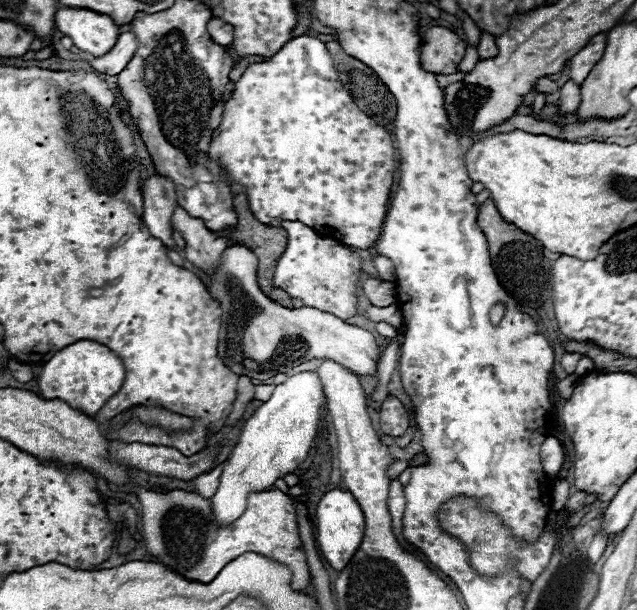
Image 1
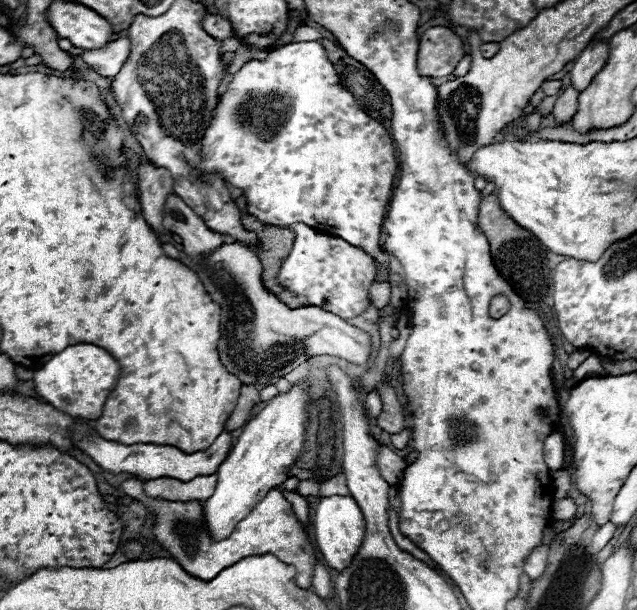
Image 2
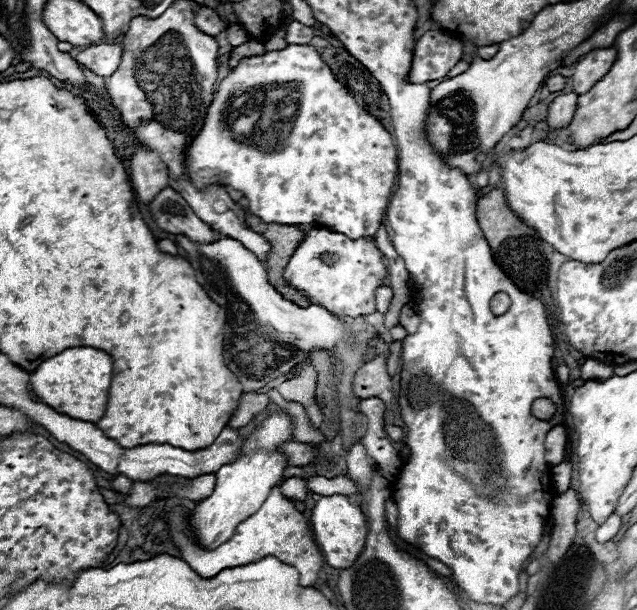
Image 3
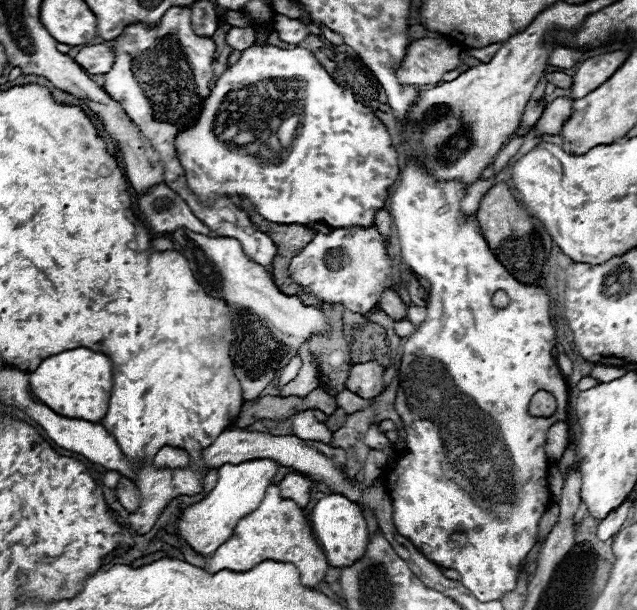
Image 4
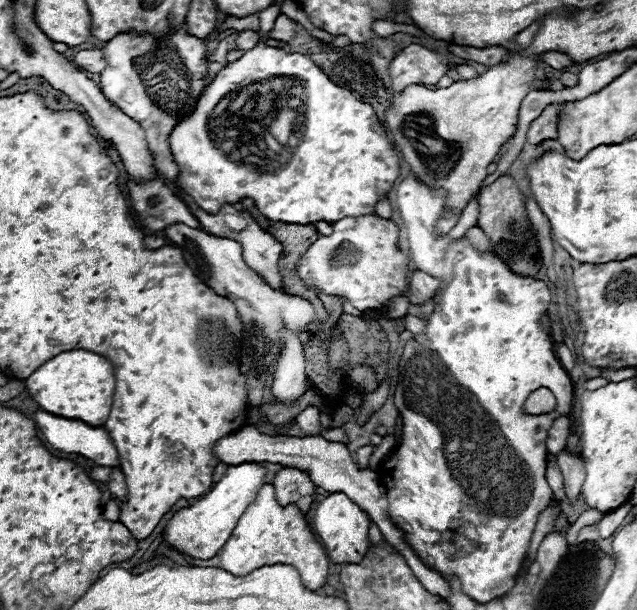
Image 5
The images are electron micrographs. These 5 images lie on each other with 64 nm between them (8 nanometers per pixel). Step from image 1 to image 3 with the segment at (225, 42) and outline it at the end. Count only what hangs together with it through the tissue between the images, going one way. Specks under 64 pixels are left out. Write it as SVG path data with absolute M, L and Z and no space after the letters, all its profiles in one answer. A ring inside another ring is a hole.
M206 6L200 8L200 12L198 12L198 16L196 16L196 26L198 26L204 34L208 34L208 36L218 36L220 32L224 32L224 30L228 28L226 22L224 22L214 10L210 10L210 8L206 8Z

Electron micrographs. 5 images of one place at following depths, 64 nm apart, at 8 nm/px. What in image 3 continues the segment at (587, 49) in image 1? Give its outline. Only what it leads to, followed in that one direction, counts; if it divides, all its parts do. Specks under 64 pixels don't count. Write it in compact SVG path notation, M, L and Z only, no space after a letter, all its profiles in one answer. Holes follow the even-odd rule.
M594 48L588 54L584 54L574 66L574 74L572 74L574 92L578 96L586 94L610 70L614 60L616 60L614 48Z

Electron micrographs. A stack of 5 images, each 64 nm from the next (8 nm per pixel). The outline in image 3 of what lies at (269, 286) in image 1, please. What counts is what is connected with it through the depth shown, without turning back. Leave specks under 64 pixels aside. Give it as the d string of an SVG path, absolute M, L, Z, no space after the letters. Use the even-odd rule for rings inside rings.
M246 198L238 200L240 208L244 210L244 218L246 218L246 226L258 234L262 234L268 242L270 242L270 254L266 256L266 272L268 272L268 282L284 296L290 298L290 302L298 304L298 306L308 306L310 302L294 288L286 286L282 272L284 266L288 264L290 256L294 254L296 246L304 240L304 232L296 226L278 226L278 224L264 224L264 222L256 222L260 220L258 216L254 216L252 212L248 212L248 204Z

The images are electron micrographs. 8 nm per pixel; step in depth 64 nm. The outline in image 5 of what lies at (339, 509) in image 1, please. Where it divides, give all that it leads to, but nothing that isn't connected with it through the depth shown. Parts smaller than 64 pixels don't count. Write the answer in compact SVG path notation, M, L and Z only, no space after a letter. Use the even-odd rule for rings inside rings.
M342 492L330 494L316 504L314 530L326 550L326 556L334 564L358 564L366 556L366 552L370 548L368 526L370 526L368 514Z

